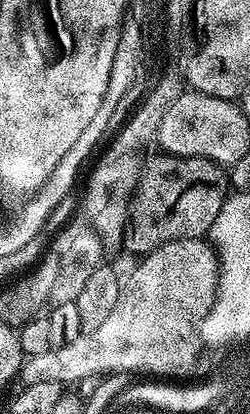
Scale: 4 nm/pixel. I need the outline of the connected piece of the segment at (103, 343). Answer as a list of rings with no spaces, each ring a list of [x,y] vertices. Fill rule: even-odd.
[[[202,238],[165,243],[142,259],[145,260],[130,273],[129,280],[124,280],[119,301],[115,301],[115,310],[105,324],[95,329],[95,333],[75,337],[67,345],[28,356],[19,372],[22,384],[55,381],[68,385],[80,379],[96,380],[114,373],[129,373],[125,371],[173,377],[177,369],[167,367],[171,361],[163,349],[167,349],[173,329],[193,329],[199,315],[199,297],[209,297],[217,288],[219,264]]]

